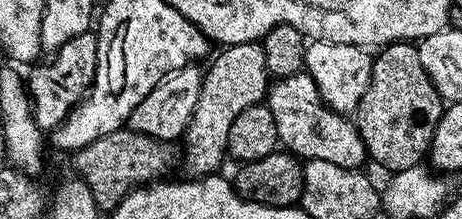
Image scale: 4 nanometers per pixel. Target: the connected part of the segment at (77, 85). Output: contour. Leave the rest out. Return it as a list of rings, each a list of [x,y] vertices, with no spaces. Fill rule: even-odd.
[[[88,31],[70,39],[55,53],[46,58],[44,65],[36,64],[29,77],[31,114],[35,116],[37,127],[44,131],[54,131],[71,113],[71,110],[91,92],[97,71],[98,36]]]

